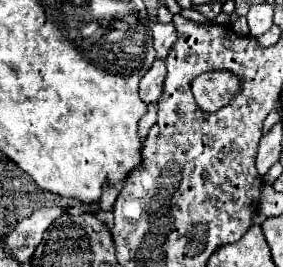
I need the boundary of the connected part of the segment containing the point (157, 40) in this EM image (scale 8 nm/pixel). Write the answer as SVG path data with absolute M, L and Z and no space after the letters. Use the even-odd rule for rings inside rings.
M156 22L152 26L152 36L154 36L154 50L156 50L156 58L166 58L166 54L170 52L170 46L176 42L176 32L174 32L174 24L162 24Z

